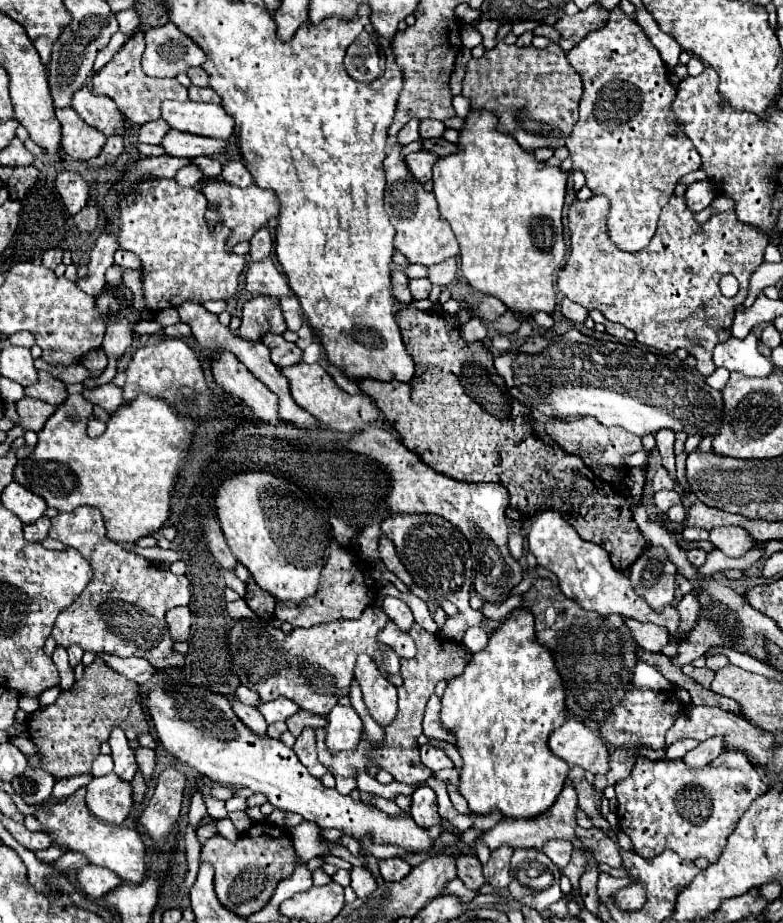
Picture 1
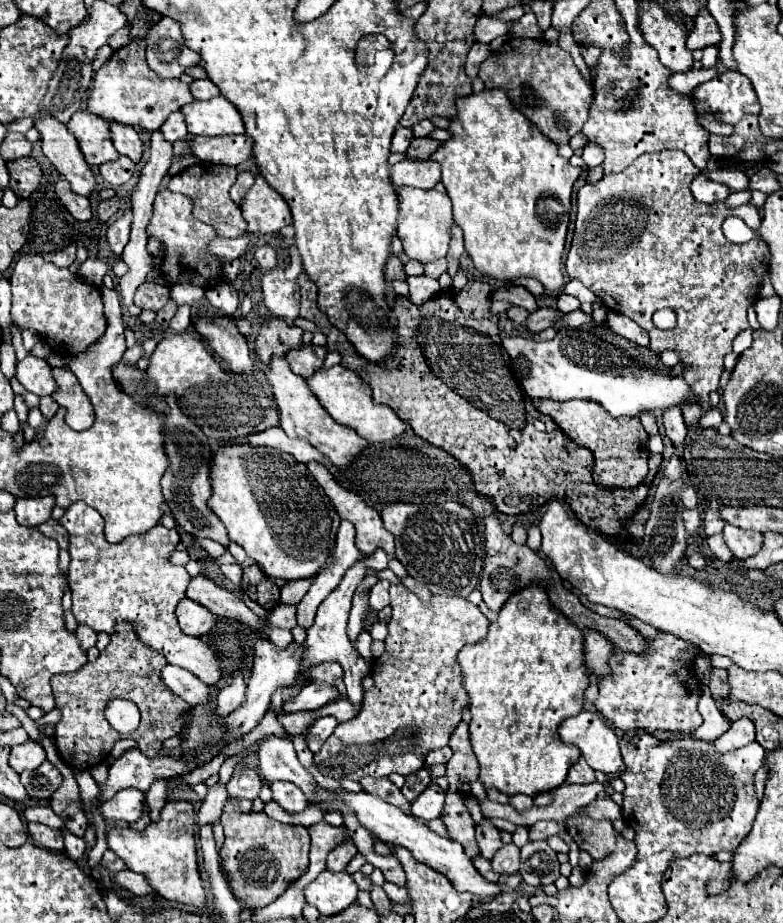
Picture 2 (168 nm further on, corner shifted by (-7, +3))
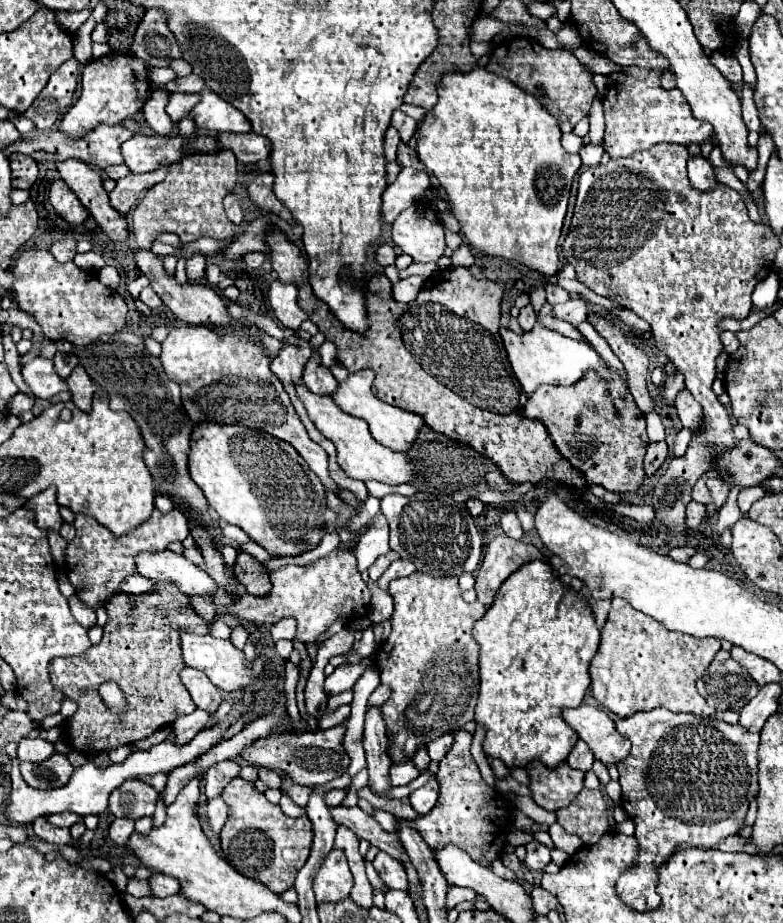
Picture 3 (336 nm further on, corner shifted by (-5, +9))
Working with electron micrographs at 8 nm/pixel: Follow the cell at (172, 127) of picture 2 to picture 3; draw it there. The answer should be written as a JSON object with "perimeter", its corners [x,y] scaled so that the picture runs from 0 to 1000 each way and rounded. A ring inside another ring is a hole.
{"perimeter":[[[220,102],[212,121],[220,128],[220,132],[230,132],[248,117],[248,113],[253,113],[253,108],[255,102]]]}

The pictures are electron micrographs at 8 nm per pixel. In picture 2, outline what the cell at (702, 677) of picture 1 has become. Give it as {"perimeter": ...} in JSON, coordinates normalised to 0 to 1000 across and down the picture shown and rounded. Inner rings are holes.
{"perimeter":[[[909,724],[909,726],[907,726],[907,735],[904,735],[904,745],[907,745],[907,750],[909,750],[909,756],[912,756],[912,758],[930,756],[930,739],[927,739],[927,726]]]}

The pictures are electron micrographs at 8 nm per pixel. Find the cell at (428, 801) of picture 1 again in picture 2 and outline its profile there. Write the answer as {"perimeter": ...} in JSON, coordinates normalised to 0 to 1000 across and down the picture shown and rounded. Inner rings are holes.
{"perimeter":[[[549,849],[529,869],[526,869],[526,882],[536,888],[554,888],[562,886],[567,873],[567,856],[559,849]]]}

